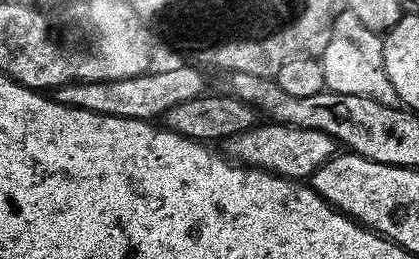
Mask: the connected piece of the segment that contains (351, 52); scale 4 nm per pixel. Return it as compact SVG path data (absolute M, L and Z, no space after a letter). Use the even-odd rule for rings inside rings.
M347 17L336 26L329 45L323 50L321 62L326 90L336 91L338 95L373 97L373 101L381 101L381 105L400 106L397 89L393 89L393 81L389 81L383 67L383 39L358 19Z

